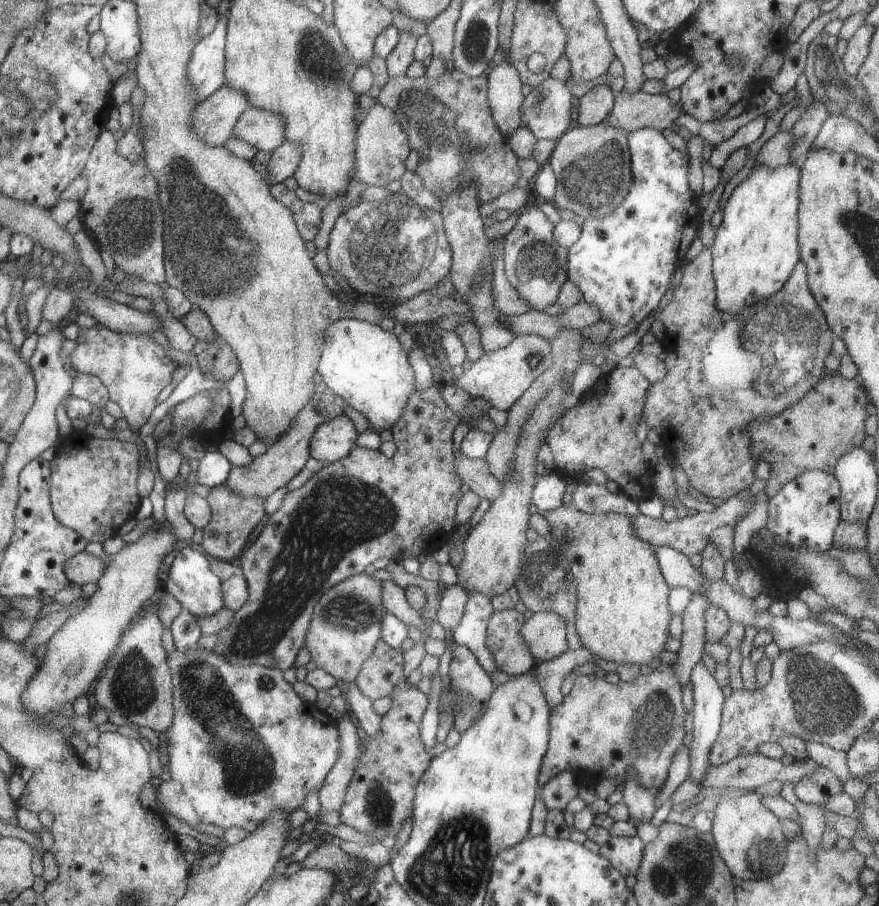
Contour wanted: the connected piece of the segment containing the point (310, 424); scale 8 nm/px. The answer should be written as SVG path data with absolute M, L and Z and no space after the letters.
M330 389L314 394L310 403L298 414L288 430L276 443L253 461L242 467L232 467L227 479L223 482L232 493L245 499L261 498L266 500L278 488L286 486L306 464L309 455L309 440L312 438L318 425L340 416L346 402L342 397L336 396Z

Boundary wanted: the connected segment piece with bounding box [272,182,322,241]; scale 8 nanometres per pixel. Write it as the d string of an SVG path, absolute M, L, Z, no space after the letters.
M278 183L272 186L273 196L286 205L293 216L296 218L301 236L306 240L314 240L320 220L322 220L322 210L316 206L316 203L300 202L294 192L288 192L288 187L284 183Z

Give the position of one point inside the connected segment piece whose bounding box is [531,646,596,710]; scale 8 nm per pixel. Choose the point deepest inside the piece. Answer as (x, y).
(550, 674)

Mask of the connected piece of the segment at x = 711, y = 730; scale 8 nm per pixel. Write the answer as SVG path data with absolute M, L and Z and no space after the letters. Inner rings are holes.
M702 662L694 666L689 682L692 684L694 700L692 712L694 740L690 746L691 767L688 778L693 778L698 786L701 787L701 782L705 780L707 768L710 766L707 757L709 748L721 729L723 704L726 698L722 693L722 687L718 684L716 677Z

